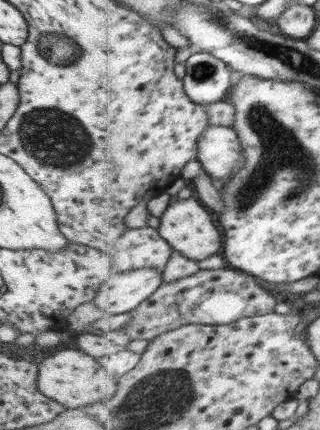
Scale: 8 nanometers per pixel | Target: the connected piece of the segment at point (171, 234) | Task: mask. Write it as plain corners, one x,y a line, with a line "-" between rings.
190,197
184,200
177,200
167,207
160,217
158,230
170,242
173,249
197,261
203,261
203,259
211,257
211,255
220,255
219,251
223,249
221,231
213,223
211,213
197,199

